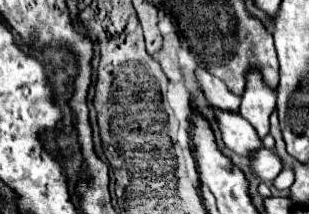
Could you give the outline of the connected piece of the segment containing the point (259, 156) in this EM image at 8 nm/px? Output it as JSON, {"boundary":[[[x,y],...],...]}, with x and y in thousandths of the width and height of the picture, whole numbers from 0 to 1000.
{"boundary":[[[848,687],[816,743],[816,790],[848,846],[887,846],[900,827],[900,808],[913,799],[913,780],[919,771],[913,771],[906,734],[861,687]]]}

